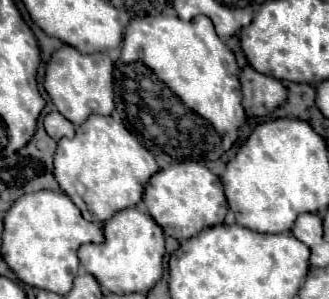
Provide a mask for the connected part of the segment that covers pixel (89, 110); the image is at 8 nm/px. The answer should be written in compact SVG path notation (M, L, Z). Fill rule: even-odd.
M64 44L52 54L46 68L44 88L50 94L54 106L62 116L66 116L74 126L82 124L90 114L112 114L114 110L114 80L112 80L112 60L106 52L82 54L76 48Z

